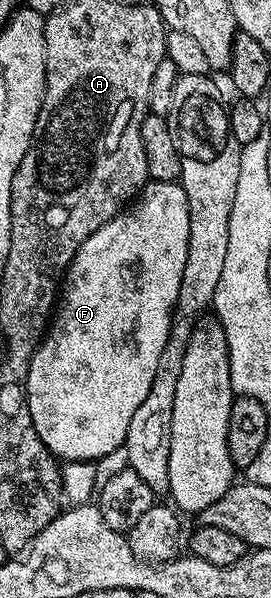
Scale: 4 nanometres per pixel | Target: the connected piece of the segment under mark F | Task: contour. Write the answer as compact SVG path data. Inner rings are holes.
M149 180L138 196L116 216L109 219L74 255L68 264L68 272L64 275L62 288L58 293L58 304L54 309L54 316L28 364L28 378L26 379L26 395L28 396L28 410L32 426L42 443L53 457L64 463L74 461L99 462L99 457L108 457L117 448L123 446L126 435L130 431L130 419L134 419L134 411L142 407L142 399L150 395L150 383L154 383L154 371L158 371L158 359L162 355L162 347L166 347L166 339L170 335L172 326L172 312L178 299L178 289L182 287L182 271L186 267L186 251L190 239L190 207L186 199L184 186L175 181Z

